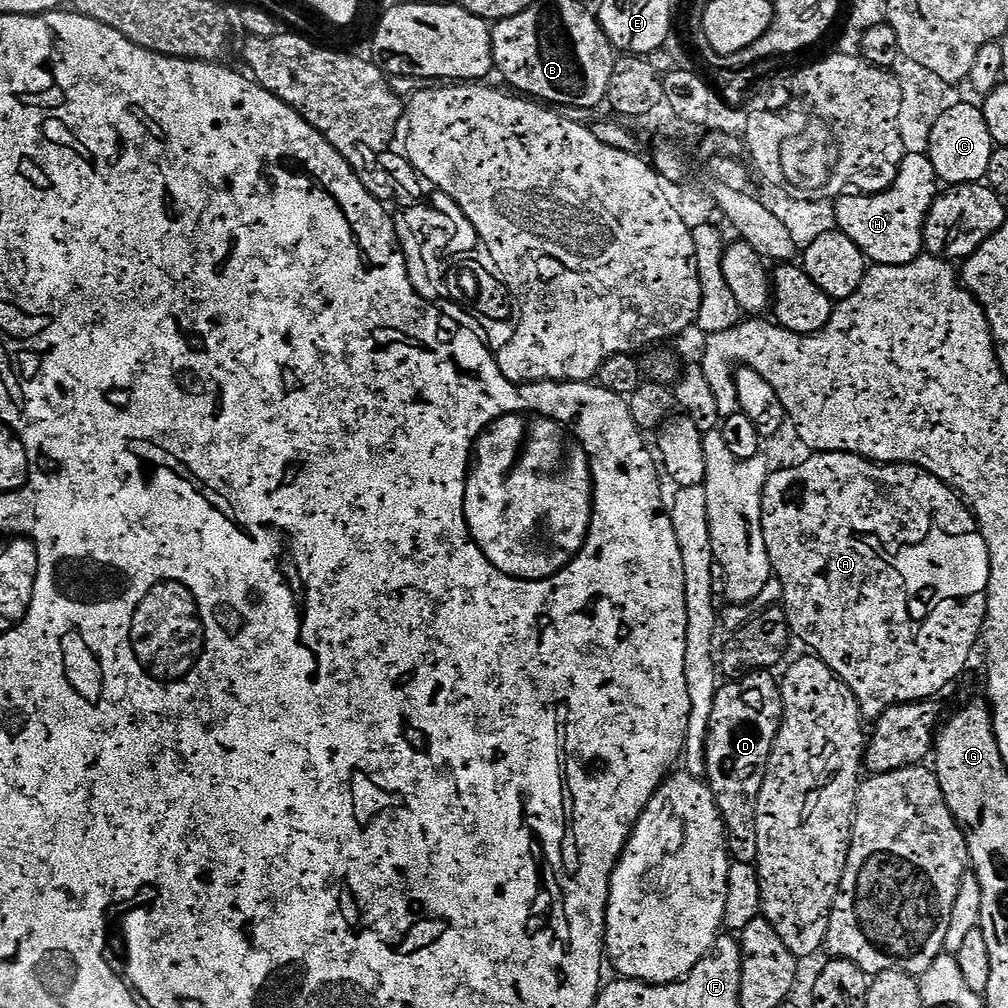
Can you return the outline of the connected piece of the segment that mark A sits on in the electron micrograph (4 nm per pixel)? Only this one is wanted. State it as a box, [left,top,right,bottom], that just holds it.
[762,452,992,718]

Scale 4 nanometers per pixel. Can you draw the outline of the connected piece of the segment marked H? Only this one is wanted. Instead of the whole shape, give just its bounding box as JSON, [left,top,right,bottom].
[835,151,938,265]

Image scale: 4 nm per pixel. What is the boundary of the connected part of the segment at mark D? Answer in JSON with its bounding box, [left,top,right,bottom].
[706,671,784,865]

